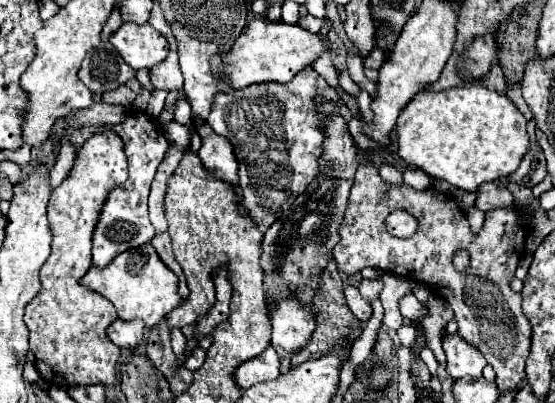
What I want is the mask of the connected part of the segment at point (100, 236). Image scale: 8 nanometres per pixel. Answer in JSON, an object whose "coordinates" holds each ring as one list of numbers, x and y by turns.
{"coordinates":[[132,112,126,116,126,120,122,124,116,124,110,128,114,132,118,132,118,136,122,136,122,140,124,140,130,178,126,180,124,186,114,188,110,192,106,206,102,208,98,226,94,230,92,262,98,268,106,268,110,264,110,260,114,260,114,256,118,256,134,246,150,242,152,236,156,234,152,222,148,218,148,192,150,192,150,184,154,180,156,168,162,162,166,150,170,148,164,128,144,112]]}

